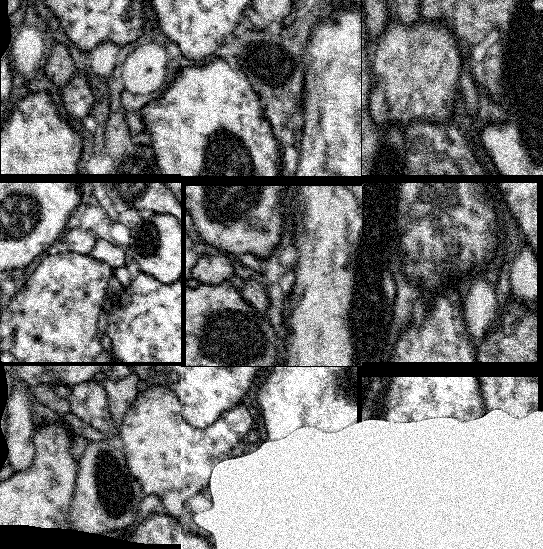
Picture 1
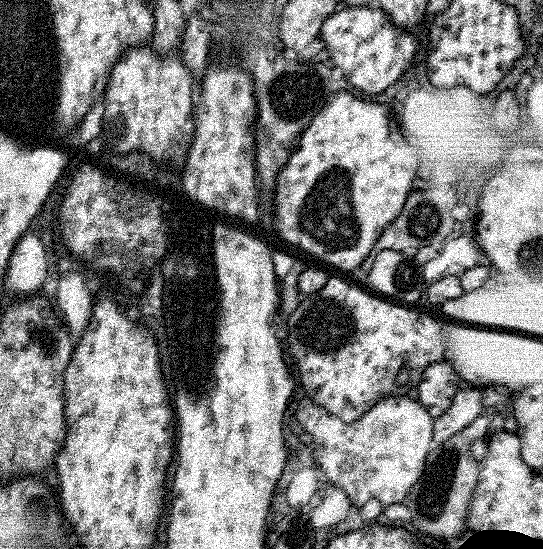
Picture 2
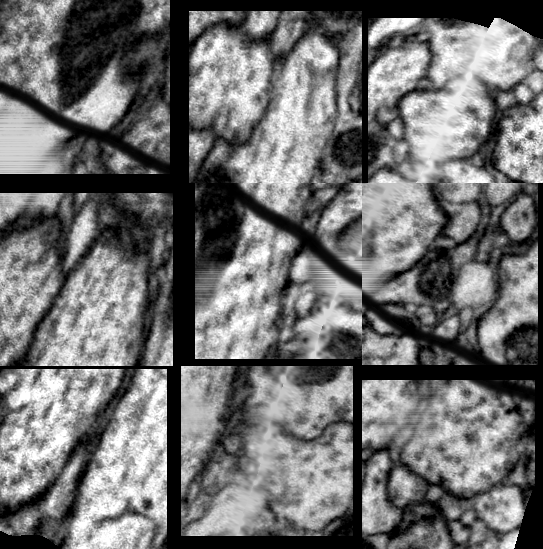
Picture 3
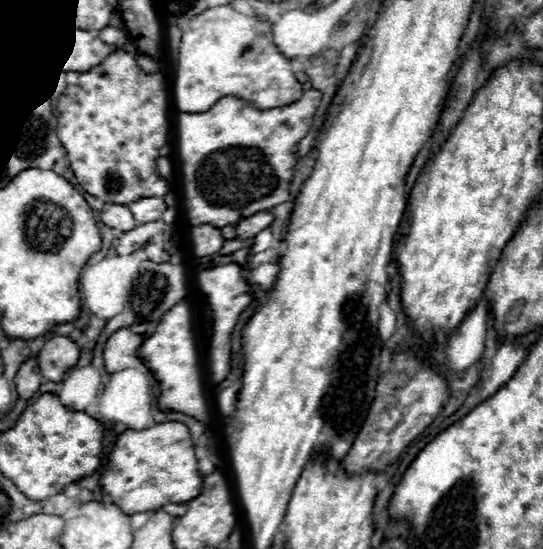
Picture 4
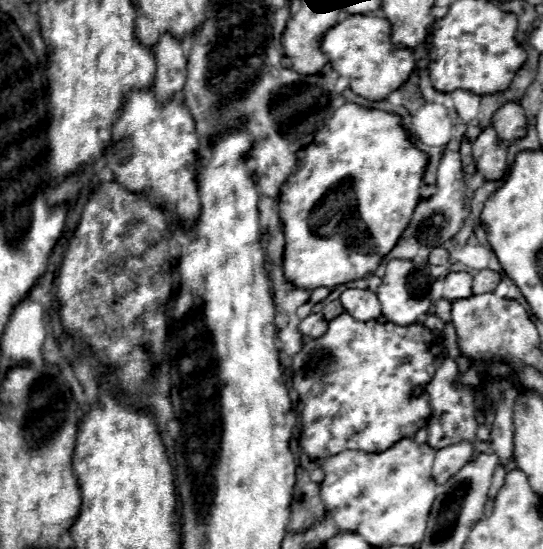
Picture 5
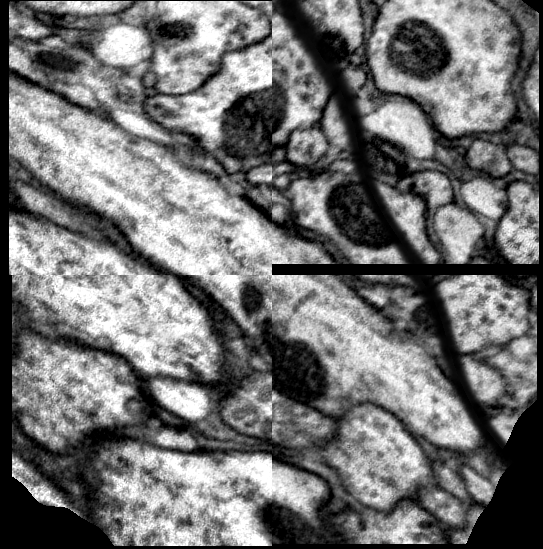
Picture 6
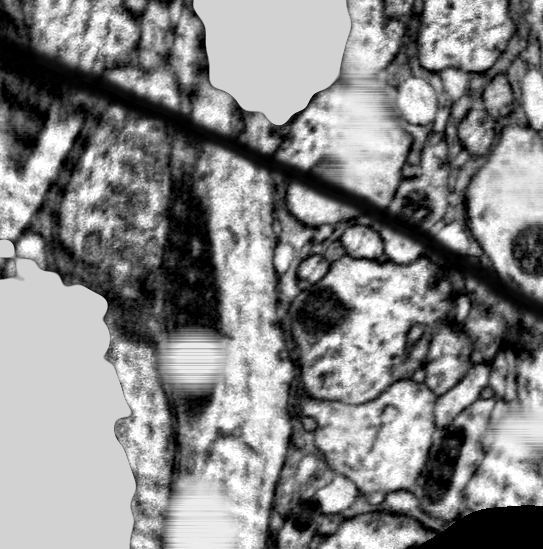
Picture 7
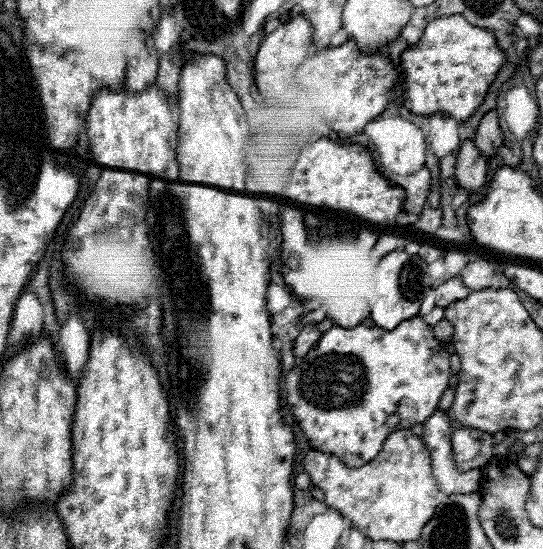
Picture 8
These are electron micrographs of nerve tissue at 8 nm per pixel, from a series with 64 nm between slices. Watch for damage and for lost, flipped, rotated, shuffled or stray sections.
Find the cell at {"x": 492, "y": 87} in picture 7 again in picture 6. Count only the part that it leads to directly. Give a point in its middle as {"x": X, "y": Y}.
{"x": 524, "y": 158}

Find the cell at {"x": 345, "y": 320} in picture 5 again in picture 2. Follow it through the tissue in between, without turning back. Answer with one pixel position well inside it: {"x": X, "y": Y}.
{"x": 351, "y": 342}

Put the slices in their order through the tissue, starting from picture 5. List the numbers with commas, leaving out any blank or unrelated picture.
5, 7, 2, 1, 8, 3, 4, 6

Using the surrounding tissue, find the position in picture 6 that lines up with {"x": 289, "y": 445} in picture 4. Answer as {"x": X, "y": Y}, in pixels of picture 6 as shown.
{"x": 355, "y": 367}

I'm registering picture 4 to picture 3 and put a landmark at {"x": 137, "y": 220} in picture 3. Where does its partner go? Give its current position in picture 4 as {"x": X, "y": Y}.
{"x": 424, "y": 329}

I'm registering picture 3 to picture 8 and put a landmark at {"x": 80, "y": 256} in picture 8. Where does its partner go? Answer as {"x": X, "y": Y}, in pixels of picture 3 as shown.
{"x": 107, "y": 156}

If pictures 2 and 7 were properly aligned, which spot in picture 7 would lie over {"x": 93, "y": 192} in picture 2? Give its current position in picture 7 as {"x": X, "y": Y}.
{"x": 94, "y": 182}

